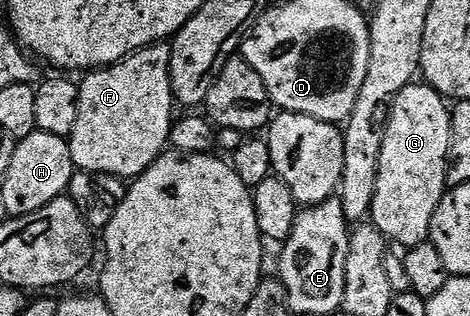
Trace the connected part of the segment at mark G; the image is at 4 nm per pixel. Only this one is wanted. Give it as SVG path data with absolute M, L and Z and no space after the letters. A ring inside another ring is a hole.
M415 82L410 84L404 90L400 90L400 94L394 99L394 103L390 105L390 120L386 124L386 133L384 134L384 146L380 150L380 166L378 167L378 177L376 178L376 198L370 207L370 216L374 227L379 228L382 235L387 241L403 244L403 249L409 250L415 248L418 244L427 243L430 235L430 223L432 222L432 214L436 210L436 206L441 202L443 194L448 190L446 182L446 170L448 167L448 157L450 155L450 117L451 109L448 107L447 101L438 91L431 88L425 82Z

